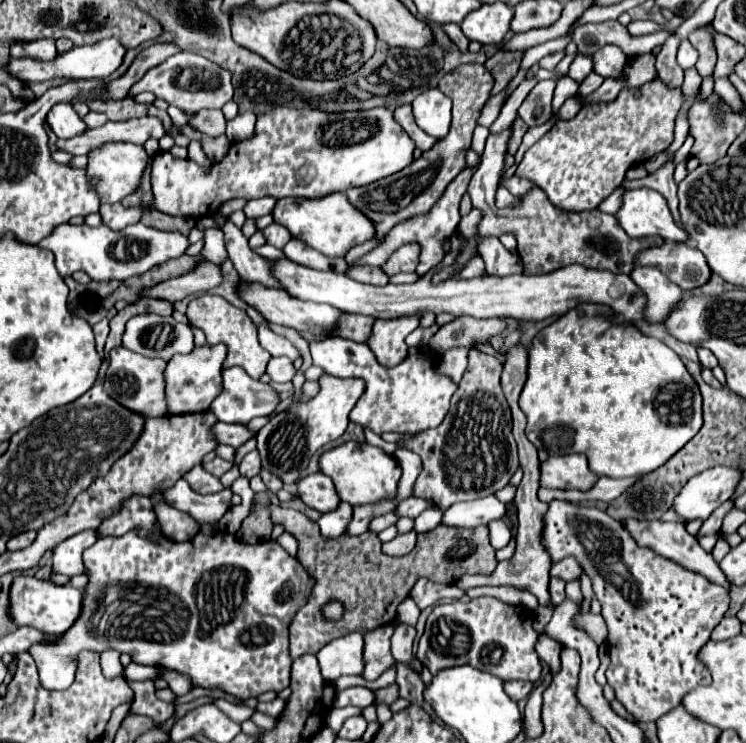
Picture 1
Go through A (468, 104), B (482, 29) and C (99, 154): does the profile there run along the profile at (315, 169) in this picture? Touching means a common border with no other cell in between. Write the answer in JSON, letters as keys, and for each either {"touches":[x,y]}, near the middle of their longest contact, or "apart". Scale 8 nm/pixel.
{"A":{"touches":[380,178]},"B":"apart","C":{"touches":[110,203]}}

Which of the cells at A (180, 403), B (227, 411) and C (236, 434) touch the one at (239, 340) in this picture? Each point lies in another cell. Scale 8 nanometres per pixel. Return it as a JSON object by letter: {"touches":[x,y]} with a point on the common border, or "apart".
{"A":{"touches":[226,350]},"B":{"touches":[244,369]},"C":"apart"}

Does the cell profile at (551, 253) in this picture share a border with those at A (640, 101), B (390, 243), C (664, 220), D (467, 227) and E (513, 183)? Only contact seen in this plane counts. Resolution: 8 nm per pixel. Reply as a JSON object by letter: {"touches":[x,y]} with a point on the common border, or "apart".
{"A":{"touches":[559,205]},"B":{"touches":[470,180]},"C":{"touches":[635,237]},"D":{"touches":[477,223]},"E":{"touches":[527,192]}}

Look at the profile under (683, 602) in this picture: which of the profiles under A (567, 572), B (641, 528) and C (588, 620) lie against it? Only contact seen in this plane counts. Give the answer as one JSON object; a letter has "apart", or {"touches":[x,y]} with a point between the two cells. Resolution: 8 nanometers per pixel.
{"A":{"touches":[574,557]},"B":{"touches":[671,559]},"C":{"touches":[606,627]}}

